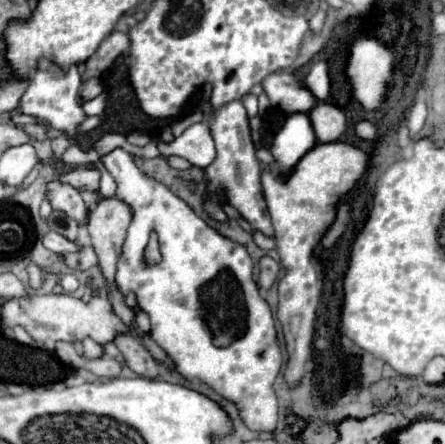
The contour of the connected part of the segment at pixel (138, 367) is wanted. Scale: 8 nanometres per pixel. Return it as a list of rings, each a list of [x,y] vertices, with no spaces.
[[[120,335],[116,337],[116,347],[126,359],[126,365],[140,377],[146,379],[158,379],[158,361],[142,347],[142,343],[132,335]]]

